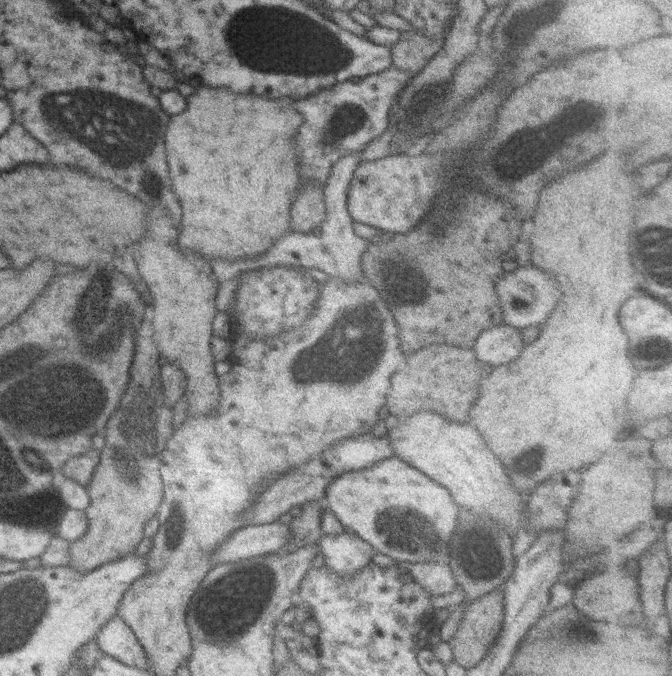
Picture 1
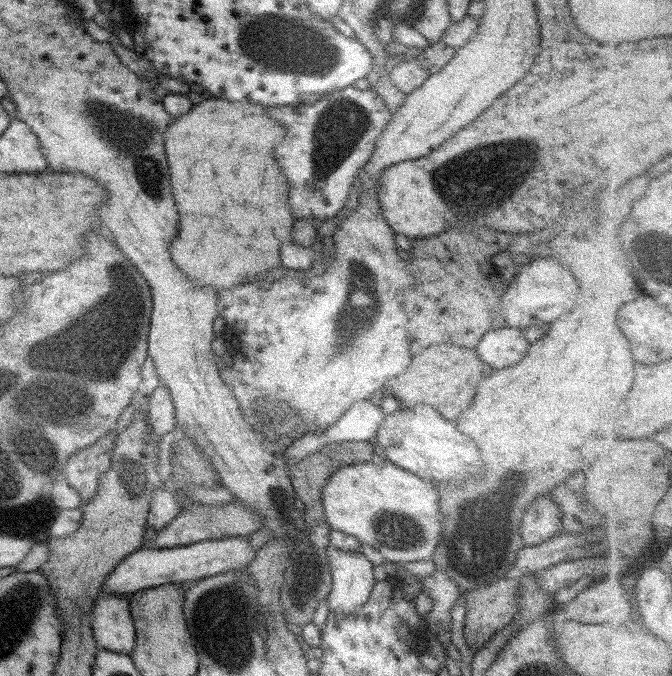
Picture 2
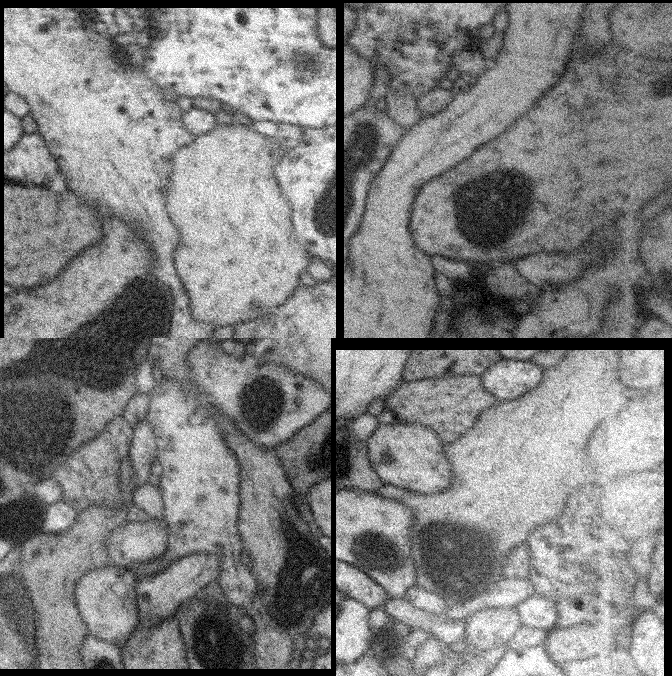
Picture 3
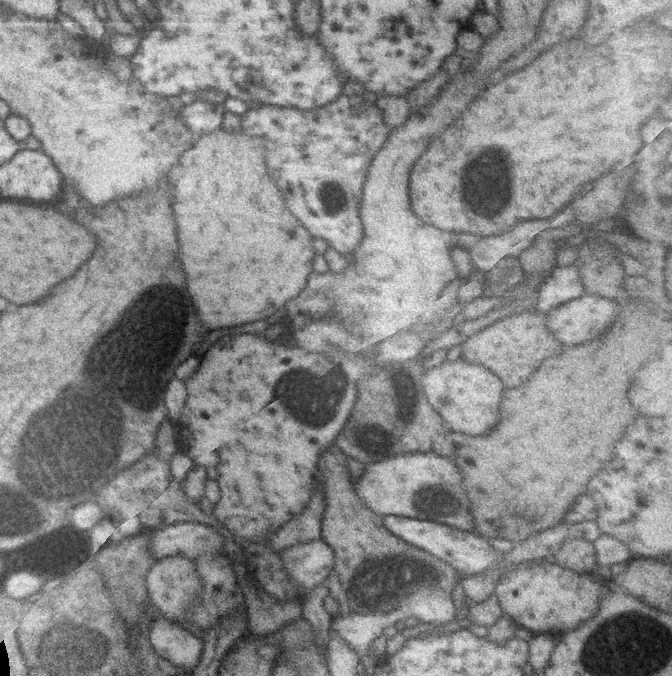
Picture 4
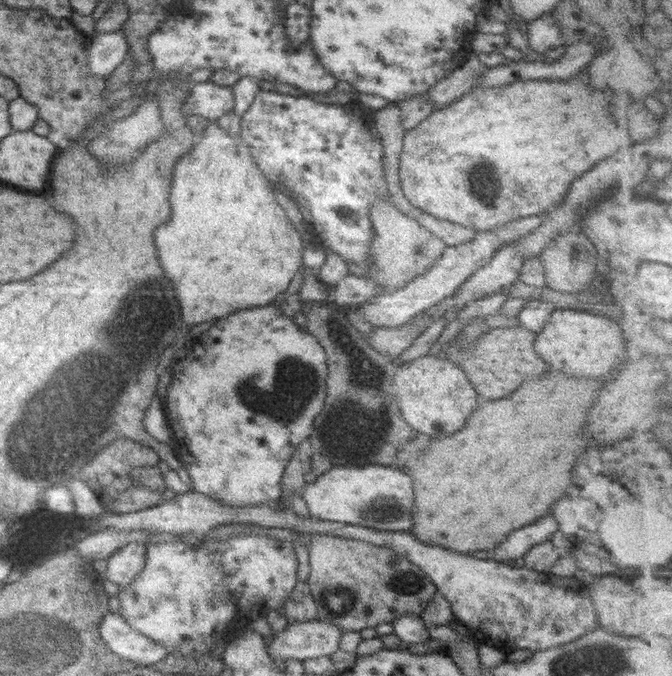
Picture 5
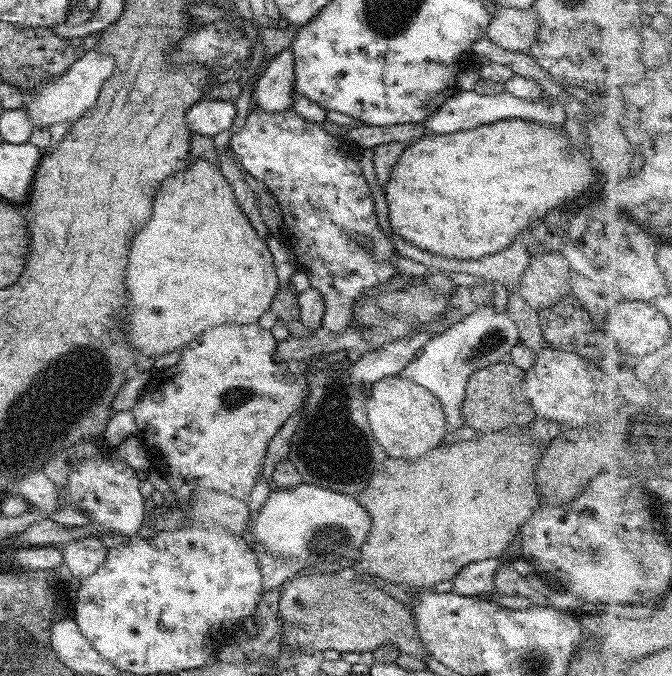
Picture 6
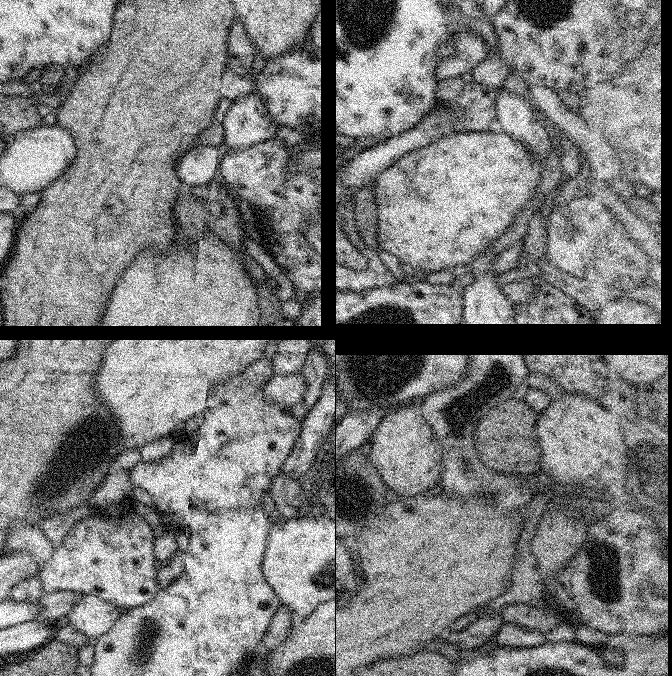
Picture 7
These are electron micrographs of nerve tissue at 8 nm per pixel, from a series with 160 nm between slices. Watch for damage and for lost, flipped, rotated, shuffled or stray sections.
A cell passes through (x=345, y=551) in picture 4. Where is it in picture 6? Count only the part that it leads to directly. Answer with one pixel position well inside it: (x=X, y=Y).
(x=321, y=612)

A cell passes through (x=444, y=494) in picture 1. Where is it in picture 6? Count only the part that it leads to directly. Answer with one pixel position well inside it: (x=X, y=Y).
(x=304, y=522)

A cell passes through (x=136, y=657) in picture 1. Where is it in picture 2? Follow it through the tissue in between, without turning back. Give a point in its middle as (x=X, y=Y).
(x=112, y=625)

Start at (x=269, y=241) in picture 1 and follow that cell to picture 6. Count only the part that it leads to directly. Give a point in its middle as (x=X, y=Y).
(x=198, y=265)

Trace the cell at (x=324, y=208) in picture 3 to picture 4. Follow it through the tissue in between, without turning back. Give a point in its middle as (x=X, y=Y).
(x=320, y=157)

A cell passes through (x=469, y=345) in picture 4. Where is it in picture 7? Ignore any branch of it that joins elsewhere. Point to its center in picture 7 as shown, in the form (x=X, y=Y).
(x=504, y=436)

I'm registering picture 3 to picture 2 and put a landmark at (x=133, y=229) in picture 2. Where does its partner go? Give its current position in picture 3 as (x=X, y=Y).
(x=146, y=240)

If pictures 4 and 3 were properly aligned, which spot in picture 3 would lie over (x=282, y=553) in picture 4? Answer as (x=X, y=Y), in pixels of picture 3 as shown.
(x=208, y=566)

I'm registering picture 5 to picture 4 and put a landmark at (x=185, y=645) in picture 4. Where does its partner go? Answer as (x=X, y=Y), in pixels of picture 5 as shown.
(x=148, y=642)

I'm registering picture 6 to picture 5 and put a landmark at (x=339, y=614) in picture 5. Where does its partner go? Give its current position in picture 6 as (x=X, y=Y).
(x=302, y=633)

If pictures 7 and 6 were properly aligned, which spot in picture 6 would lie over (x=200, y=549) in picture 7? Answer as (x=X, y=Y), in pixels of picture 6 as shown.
(x=185, y=513)

